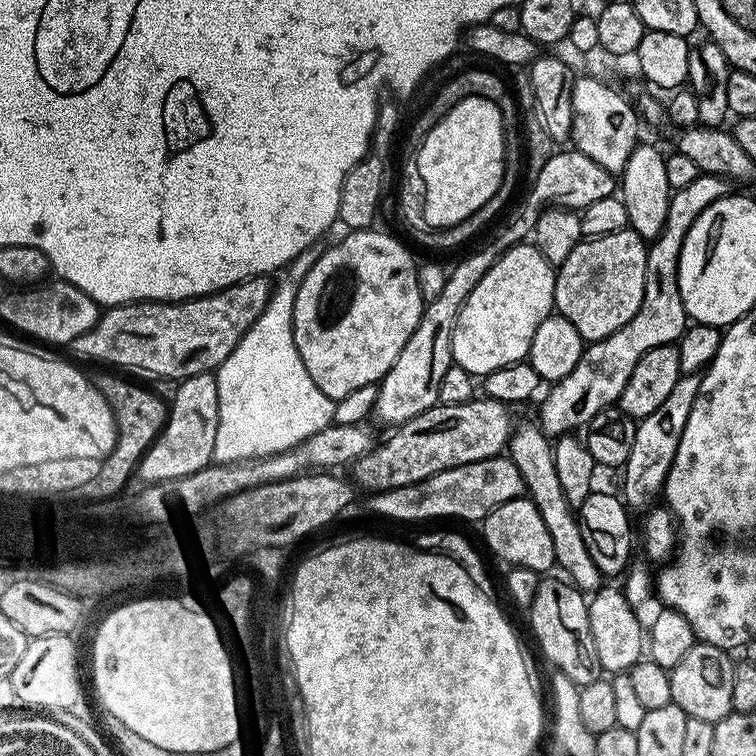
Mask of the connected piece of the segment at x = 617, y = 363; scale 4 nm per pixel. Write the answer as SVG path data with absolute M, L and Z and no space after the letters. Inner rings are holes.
M702 174L690 182L690 186L675 189L672 201L666 210L666 222L655 240L648 244L646 258L646 286L642 294L642 306L638 306L638 314L622 326L622 330L614 330L605 340L591 341L580 356L578 366L566 374L566 378L555 381L548 392L548 397L540 404L538 424L549 437L559 438L573 430L583 429L603 408L615 405L619 401L622 390L630 382L630 374L638 366L640 359L647 352L661 348L667 344L676 344L689 327L690 317L684 308L682 294L678 286L678 270L680 255L686 234L690 226L714 202L729 195L730 184L723 176Z

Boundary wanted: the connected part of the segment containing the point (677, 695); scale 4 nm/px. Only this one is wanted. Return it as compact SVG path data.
M697 642L686 653L686 658L682 658L682 662L669 671L672 703L677 704L688 717L704 719L712 725L729 716L734 698L736 664L728 656L731 655L723 648Z

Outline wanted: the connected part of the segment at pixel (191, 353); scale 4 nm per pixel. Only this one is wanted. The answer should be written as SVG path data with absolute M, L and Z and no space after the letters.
M267 275L249 276L243 282L232 282L221 287L219 292L196 294L179 302L137 302L117 304L101 311L94 327L74 338L70 351L76 356L85 356L88 360L101 360L104 366L117 364L120 368L129 368L132 372L149 372L152 376L165 376L171 382L185 380L187 376L212 372L226 362L228 355L237 348L241 338L258 322L266 310L266 302L274 287Z

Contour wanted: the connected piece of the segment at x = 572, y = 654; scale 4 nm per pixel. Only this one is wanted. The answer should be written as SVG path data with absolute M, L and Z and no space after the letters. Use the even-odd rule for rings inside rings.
M554 577L541 579L534 602L528 609L530 626L547 660L562 672L560 674L565 679L581 688L600 680L604 674L589 626L588 602L574 584Z

